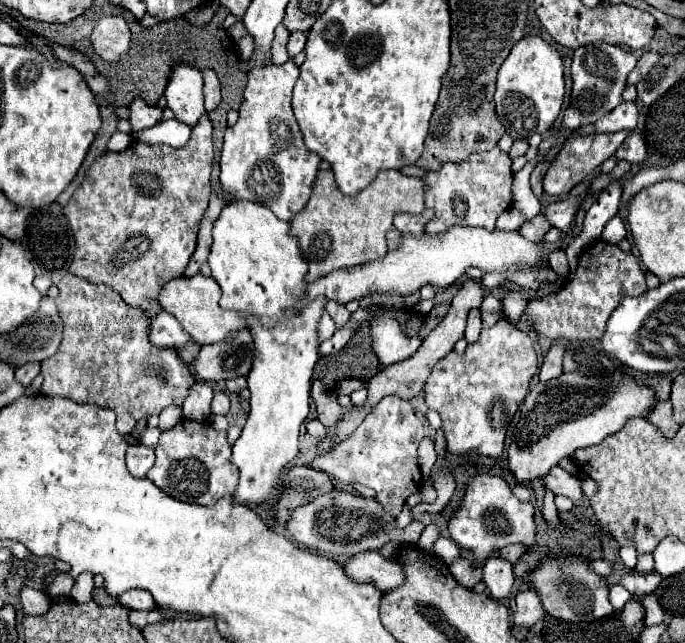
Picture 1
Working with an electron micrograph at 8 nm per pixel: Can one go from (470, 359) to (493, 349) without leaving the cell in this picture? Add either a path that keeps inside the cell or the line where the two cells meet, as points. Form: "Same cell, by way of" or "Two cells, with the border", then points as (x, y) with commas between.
Same cell, by way of (480, 352)

